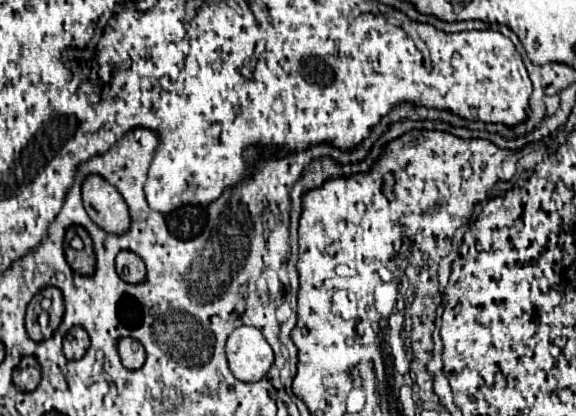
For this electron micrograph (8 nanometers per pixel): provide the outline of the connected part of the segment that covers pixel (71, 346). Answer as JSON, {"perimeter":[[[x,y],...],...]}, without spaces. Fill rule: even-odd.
{"perimeter":[[[73,326],[63,338],[63,352],[69,360],[79,360],[89,348],[89,336],[81,326]]]}

